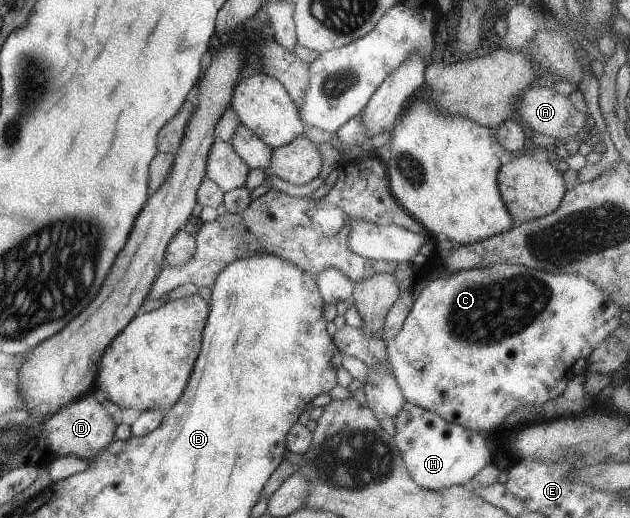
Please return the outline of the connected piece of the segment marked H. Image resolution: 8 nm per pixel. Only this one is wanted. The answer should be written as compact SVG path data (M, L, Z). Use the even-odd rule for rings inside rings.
M405 403L394 418L394 423L395 442L404 463L411 478L424 489L439 490L448 486L462 486L493 459L493 451L483 433L447 423L440 415L412 403Z

